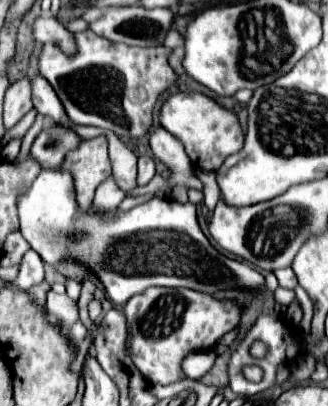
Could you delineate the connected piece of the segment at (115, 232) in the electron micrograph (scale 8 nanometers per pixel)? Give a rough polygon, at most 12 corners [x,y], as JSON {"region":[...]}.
{"region":[[69,172],[19,198],[21,234],[79,260],[113,304],[149,286],[259,288],[191,202],[81,212]]}

